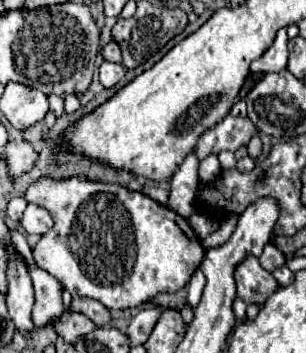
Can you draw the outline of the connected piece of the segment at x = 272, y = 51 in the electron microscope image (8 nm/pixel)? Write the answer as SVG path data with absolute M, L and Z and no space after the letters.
M280 29L272 47L262 57L252 61L250 71L254 71L254 73L280 73L286 69L286 63L288 63L288 35L286 35L286 29Z

